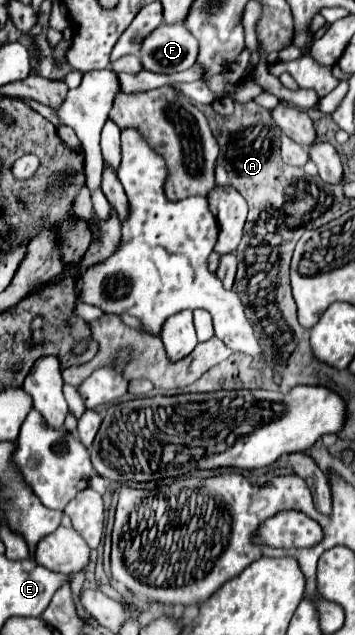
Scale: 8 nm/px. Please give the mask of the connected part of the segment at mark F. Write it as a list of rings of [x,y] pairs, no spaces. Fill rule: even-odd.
[[[162,23],[142,43],[142,65],[154,73],[178,73],[190,69],[198,57],[198,41],[184,25]]]

